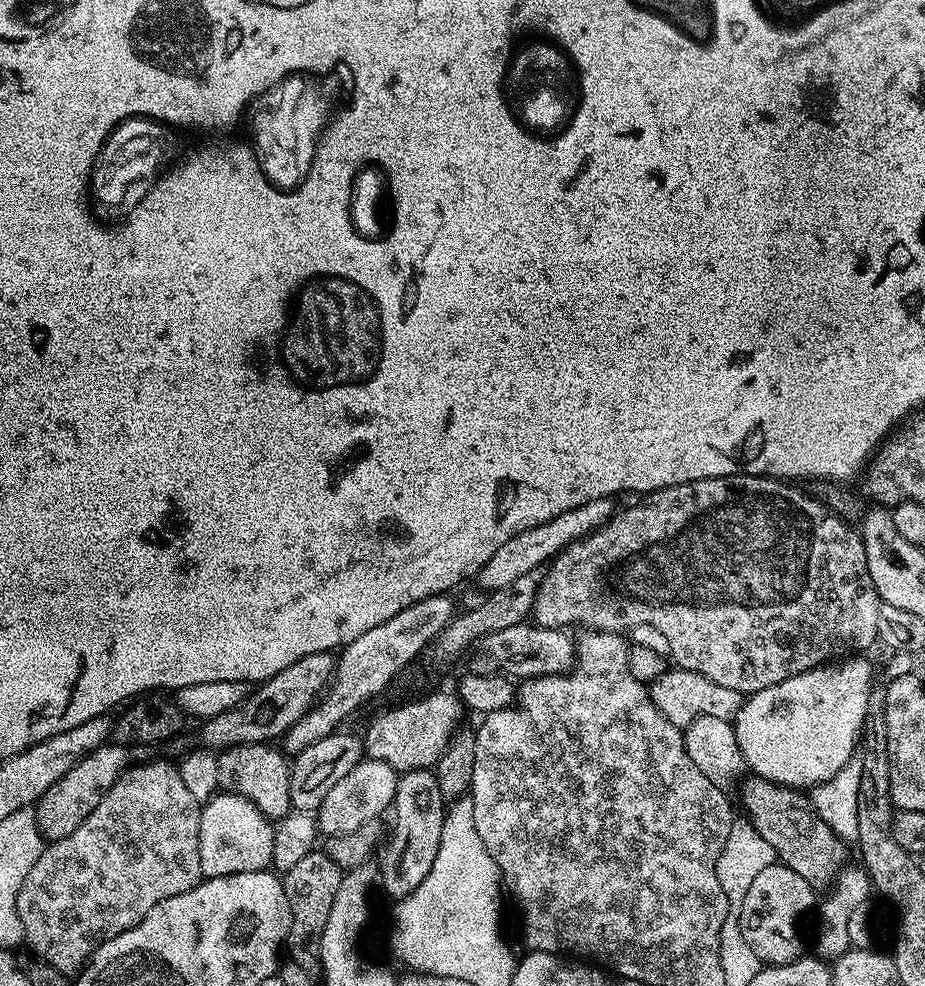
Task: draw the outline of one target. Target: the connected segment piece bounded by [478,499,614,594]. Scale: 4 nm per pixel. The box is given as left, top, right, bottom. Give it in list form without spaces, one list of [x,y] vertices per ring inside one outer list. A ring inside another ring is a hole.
[[[611,499],[586,502],[574,510],[566,510],[558,514],[558,518],[550,518],[550,522],[542,522],[530,530],[522,530],[517,536],[510,538],[510,542],[502,542],[502,546],[494,550],[490,562],[480,567],[478,581],[480,580],[481,586],[485,588],[483,591],[489,594],[500,587],[508,586],[510,582],[517,581],[522,574],[529,573],[534,567],[545,567],[569,544],[587,536],[589,532],[595,531],[611,519],[614,514],[612,504]]]

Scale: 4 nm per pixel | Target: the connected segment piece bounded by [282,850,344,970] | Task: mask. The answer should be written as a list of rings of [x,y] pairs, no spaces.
[[[315,850],[306,854],[306,858],[299,859],[298,863],[283,873],[282,879],[286,898],[290,902],[292,911],[292,940],[291,959],[303,968],[316,970],[320,968],[320,958],[315,951],[307,952],[303,944],[308,939],[319,937],[321,930],[326,926],[326,918],[330,918],[330,908],[334,906],[334,896],[344,877],[342,869],[329,858],[327,851]]]

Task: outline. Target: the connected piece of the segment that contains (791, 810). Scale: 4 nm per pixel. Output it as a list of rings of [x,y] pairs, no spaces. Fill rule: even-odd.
[[[755,774],[747,775],[739,788],[745,817],[775,850],[777,861],[794,870],[794,874],[802,874],[813,890],[831,889],[840,869],[845,867],[848,852],[844,848],[847,847],[811,807],[800,805],[801,791],[770,783]]]

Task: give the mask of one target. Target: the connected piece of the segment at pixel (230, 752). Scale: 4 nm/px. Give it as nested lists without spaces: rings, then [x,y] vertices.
[[[271,743],[239,744],[223,749],[218,755],[218,782],[221,789],[236,792],[254,802],[254,806],[258,806],[258,810],[262,810],[262,814],[273,822],[279,822],[293,811],[290,802],[291,773],[289,757]]]

